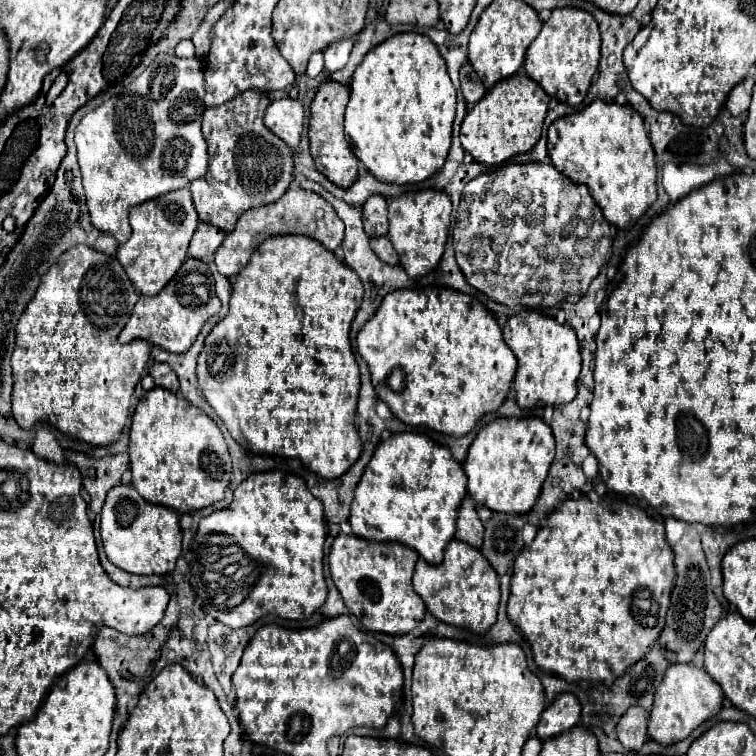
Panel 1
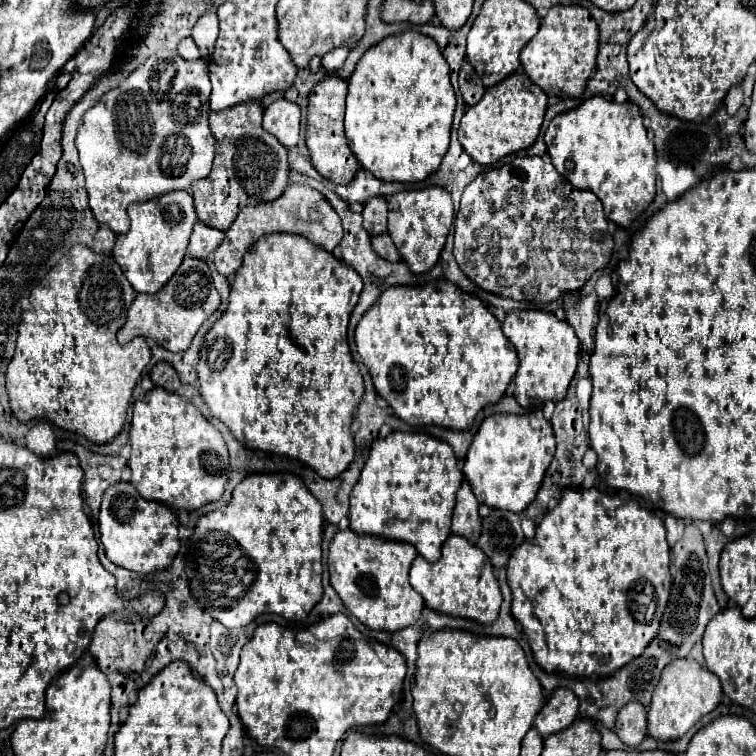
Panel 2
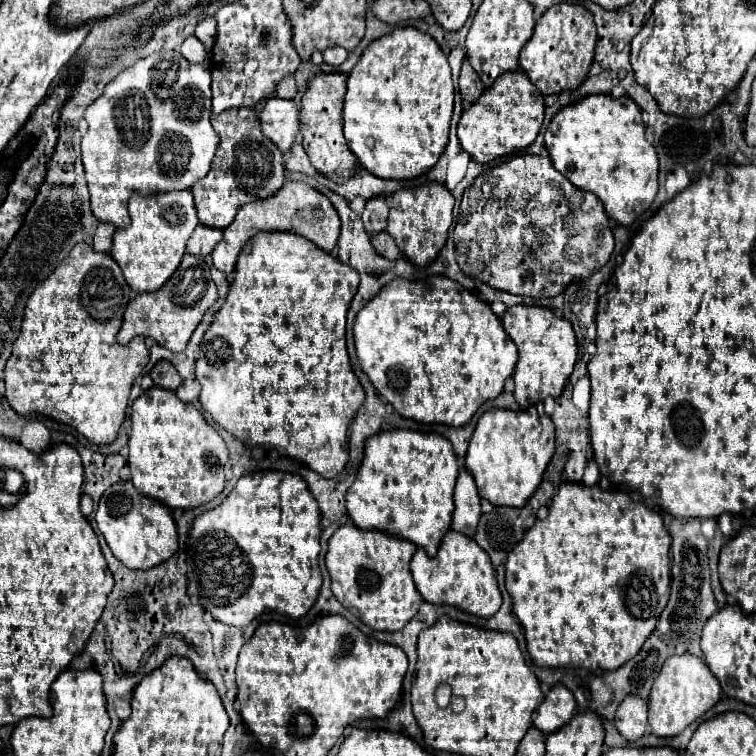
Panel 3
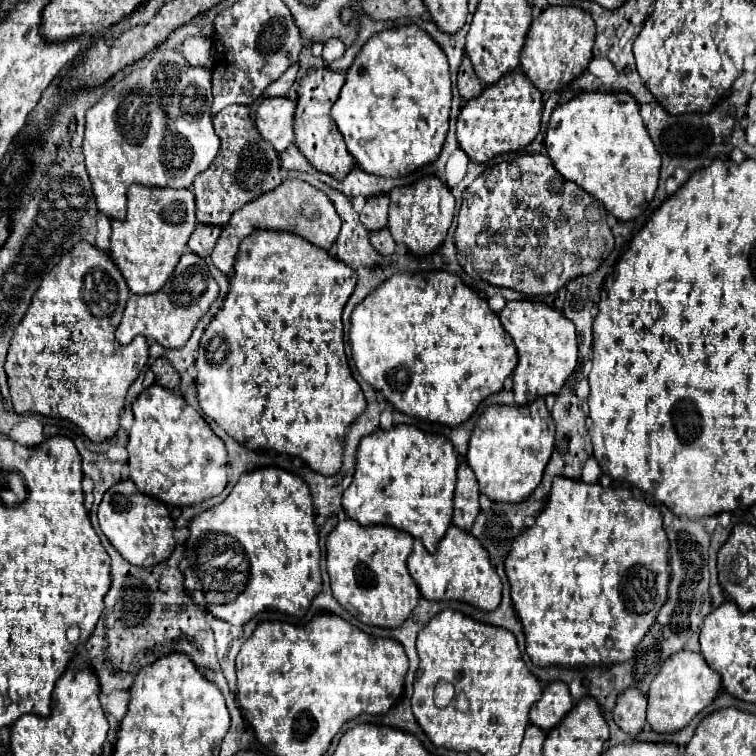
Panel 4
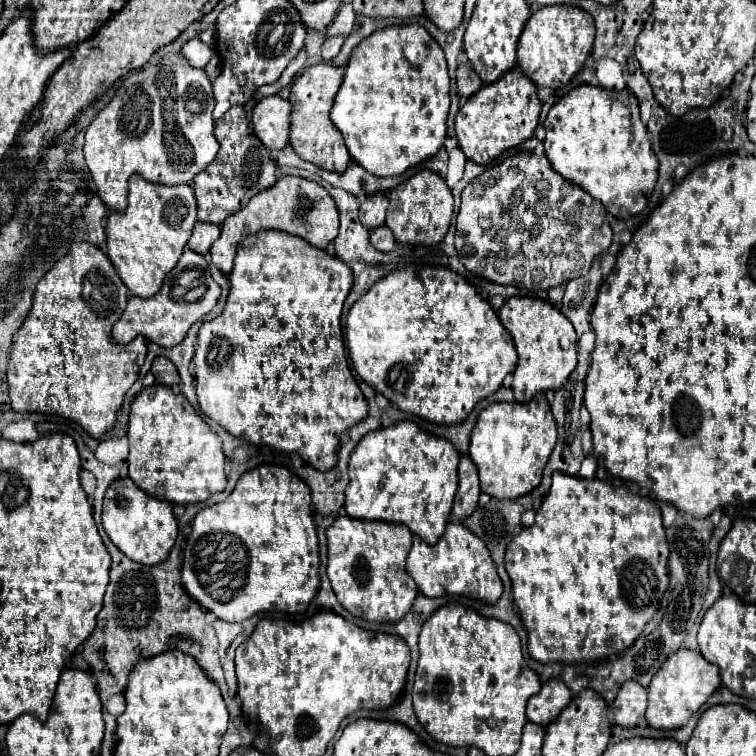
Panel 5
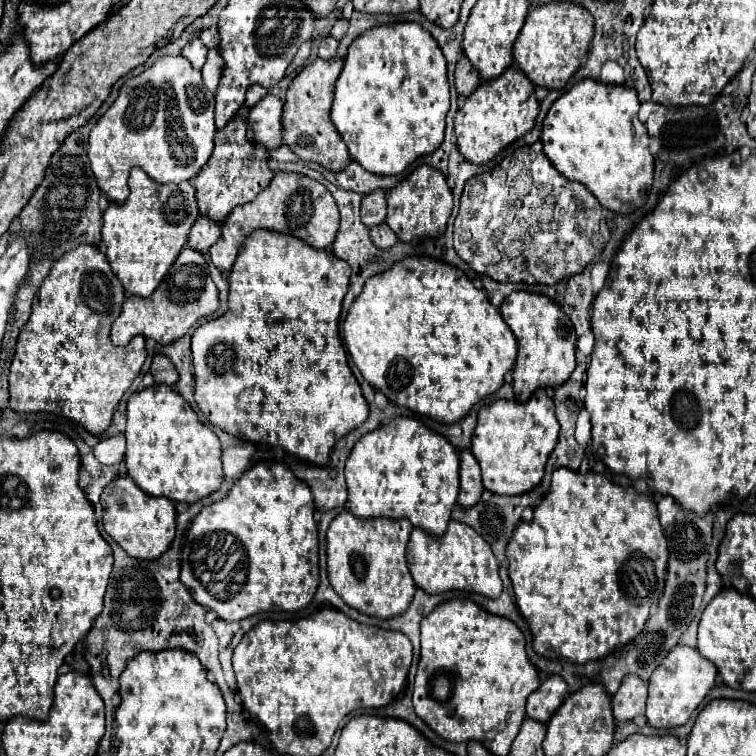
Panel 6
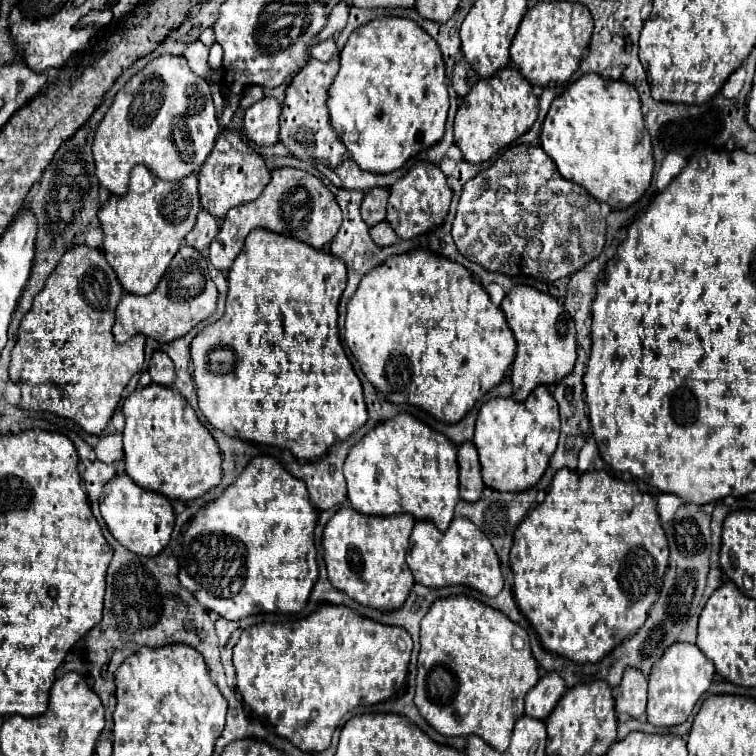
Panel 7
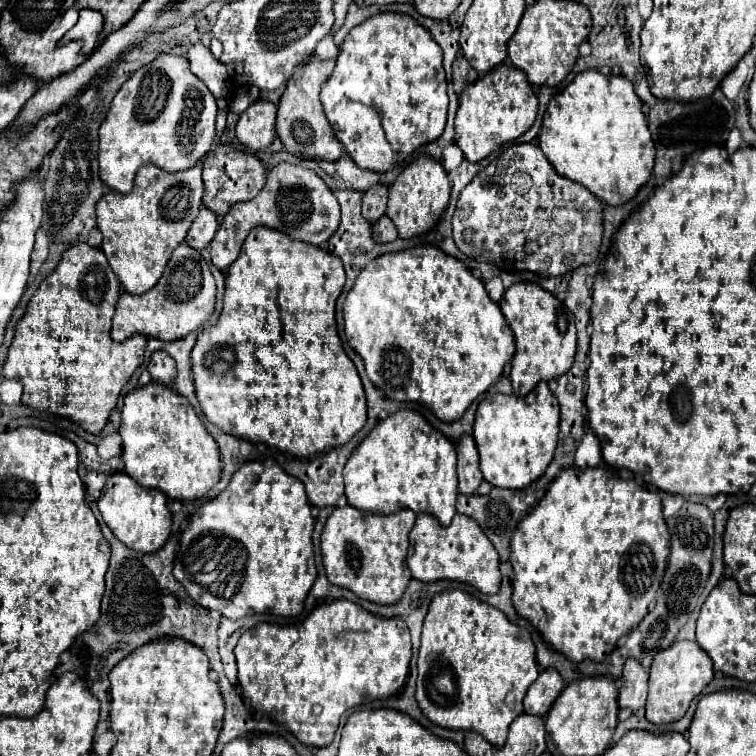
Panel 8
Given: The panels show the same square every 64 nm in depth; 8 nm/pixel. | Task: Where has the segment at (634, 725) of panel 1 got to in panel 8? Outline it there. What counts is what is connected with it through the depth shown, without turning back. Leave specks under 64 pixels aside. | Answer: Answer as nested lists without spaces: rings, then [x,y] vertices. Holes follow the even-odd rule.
[[[626,660],[622,678],[618,680],[618,704],[620,708],[632,708],[638,712],[646,704],[648,672],[636,660]]]

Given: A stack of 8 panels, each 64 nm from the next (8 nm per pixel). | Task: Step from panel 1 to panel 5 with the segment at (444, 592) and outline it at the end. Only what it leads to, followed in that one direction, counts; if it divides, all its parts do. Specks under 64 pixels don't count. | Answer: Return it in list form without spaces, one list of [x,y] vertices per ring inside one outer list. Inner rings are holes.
[[[448,522],[444,536],[434,546],[426,544],[420,536],[414,534],[412,548],[406,560],[406,570],[414,578],[418,590],[430,598],[444,594],[460,594],[492,604],[502,596],[502,580],[496,572],[496,564],[484,540],[468,532],[468,528],[464,528],[462,524]]]

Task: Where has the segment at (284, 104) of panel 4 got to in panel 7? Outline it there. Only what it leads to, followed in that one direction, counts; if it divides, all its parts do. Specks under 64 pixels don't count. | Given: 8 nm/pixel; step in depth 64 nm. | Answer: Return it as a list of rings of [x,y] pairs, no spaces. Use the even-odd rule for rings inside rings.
[[[262,98],[244,112],[242,130],[250,144],[272,146],[278,142],[278,116],[282,106],[274,98]]]

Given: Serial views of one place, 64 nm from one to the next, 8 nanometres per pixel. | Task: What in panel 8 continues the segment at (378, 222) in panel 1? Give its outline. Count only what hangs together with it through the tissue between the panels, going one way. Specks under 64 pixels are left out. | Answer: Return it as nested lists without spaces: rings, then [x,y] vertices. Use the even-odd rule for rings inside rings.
[[[376,184],[368,188],[362,196],[362,216],[374,224],[380,216],[386,212],[386,202],[388,202],[388,186]]]

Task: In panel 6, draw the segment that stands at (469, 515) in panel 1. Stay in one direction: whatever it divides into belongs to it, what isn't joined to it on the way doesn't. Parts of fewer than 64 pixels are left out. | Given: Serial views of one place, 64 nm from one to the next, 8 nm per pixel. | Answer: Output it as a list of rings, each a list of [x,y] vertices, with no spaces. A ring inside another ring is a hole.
[[[462,450],[460,452],[460,496],[458,496],[458,504],[468,508],[480,500],[482,492],[484,492],[484,486],[482,486],[482,478],[480,478],[478,460],[474,458],[472,450]]]

